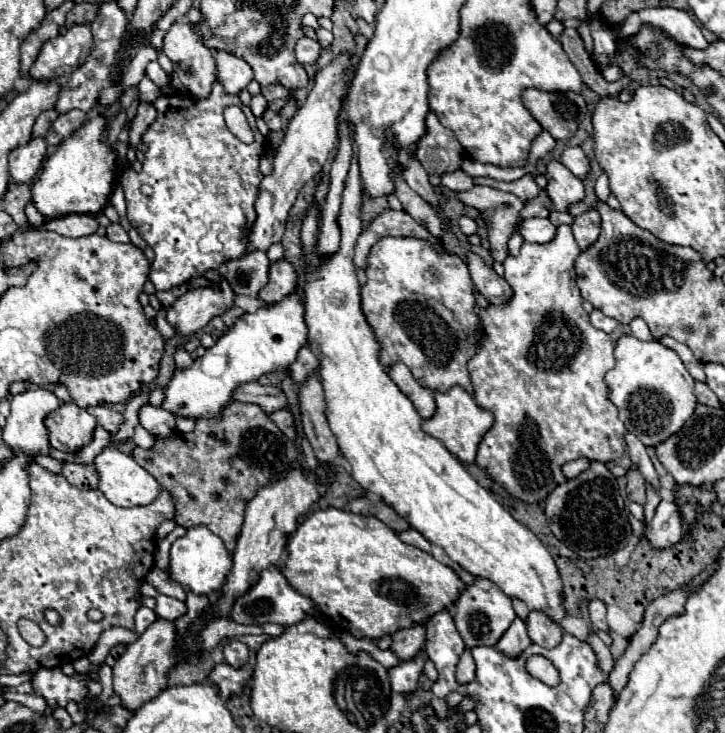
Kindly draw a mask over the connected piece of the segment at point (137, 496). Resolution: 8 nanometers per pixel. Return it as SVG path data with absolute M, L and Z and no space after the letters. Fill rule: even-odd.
M108 446L102 450L102 454L98 454L94 458L94 464L98 468L100 474L100 484L98 488L102 490L102 494L116 506L124 506L124 508L132 508L132 506L146 506L152 500L158 498L158 492L162 492L164 488L154 480L154 476L150 476L142 466L138 466L134 462L132 456L122 454L118 448Z

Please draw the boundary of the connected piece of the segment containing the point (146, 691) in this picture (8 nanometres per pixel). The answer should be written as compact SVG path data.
M156 620L118 658L118 662L112 668L112 674L114 674L114 694L122 700L120 704L126 710L140 708L146 700L150 700L152 696L158 696L158 692L162 692L162 688L166 688L168 672L176 664L174 640L176 640L176 624L172 620Z

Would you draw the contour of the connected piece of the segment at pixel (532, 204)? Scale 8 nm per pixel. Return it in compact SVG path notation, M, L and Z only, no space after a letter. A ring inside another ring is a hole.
M540 190L540 194L532 200L526 200L520 216L518 216L518 222L516 222L516 228L520 226L522 220L530 218L530 216L538 216L538 218L548 218L550 216L550 210L552 210L552 200L548 198L548 194L544 190Z

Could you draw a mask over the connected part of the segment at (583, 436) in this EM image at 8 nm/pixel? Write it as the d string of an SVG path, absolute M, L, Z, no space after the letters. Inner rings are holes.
M560 226L556 238L548 244L526 242L520 256L508 256L504 260L504 278L512 286L514 296L504 306L476 308L484 338L478 354L468 362L468 372L478 406L494 416L494 426L480 442L476 464L514 500L524 504L542 504L558 484L564 484L566 476L562 474L562 466L568 460L586 456L596 462L610 462L624 454L626 426L618 420L618 408L610 404L604 382L604 374L614 368L614 342L606 332L590 324L582 308L582 296L574 276L578 256L580 248L570 226Z

